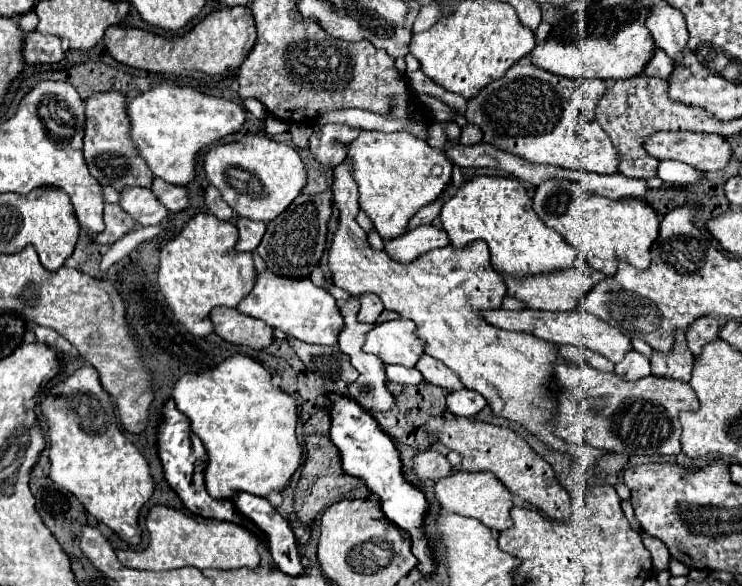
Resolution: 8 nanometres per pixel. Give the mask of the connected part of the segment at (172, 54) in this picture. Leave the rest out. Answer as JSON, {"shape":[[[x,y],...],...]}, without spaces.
{"shape":[[[221,5],[219,9],[209,13],[201,23],[197,23],[191,31],[187,31],[183,37],[163,37],[159,33],[137,29],[137,27],[111,25],[105,31],[103,41],[111,57],[129,67],[155,71],[155,73],[173,73],[173,75],[193,77],[197,71],[207,75],[233,73],[251,51],[255,37],[257,37],[255,19],[249,7]]]}

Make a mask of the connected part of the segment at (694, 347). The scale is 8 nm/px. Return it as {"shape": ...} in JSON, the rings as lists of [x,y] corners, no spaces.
{"shape":[[[697,317],[693,319],[693,323],[689,323],[689,329],[685,331],[687,337],[687,347],[693,355],[701,353],[701,347],[713,339],[719,337],[719,329],[721,329],[721,319],[717,317]]]}

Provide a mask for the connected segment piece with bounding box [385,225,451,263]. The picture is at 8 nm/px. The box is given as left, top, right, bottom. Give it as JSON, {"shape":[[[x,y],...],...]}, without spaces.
{"shape":[[[421,225],[405,235],[391,239],[385,245],[385,251],[389,251],[393,255],[393,259],[397,259],[401,263],[409,263],[417,255],[423,255],[429,249],[437,249],[437,247],[445,247],[445,245],[451,245],[451,243],[449,243],[449,235],[445,233],[443,227]]]}

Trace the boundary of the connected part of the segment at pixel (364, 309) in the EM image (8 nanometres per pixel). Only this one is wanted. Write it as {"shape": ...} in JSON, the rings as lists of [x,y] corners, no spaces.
{"shape":[[[363,293],[357,295],[359,299],[359,313],[357,313],[357,321],[359,323],[375,323],[379,313],[383,311],[383,303],[377,295],[373,293]]]}

